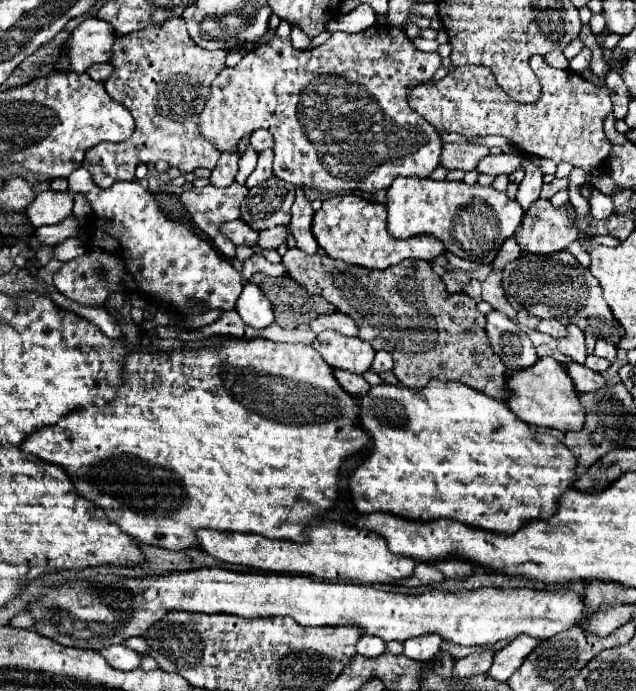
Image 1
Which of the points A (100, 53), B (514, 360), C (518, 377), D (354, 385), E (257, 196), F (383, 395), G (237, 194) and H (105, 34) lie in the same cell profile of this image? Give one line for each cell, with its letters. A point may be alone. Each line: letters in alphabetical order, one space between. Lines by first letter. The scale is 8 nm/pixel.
A H
B
C
D
E
F
G

